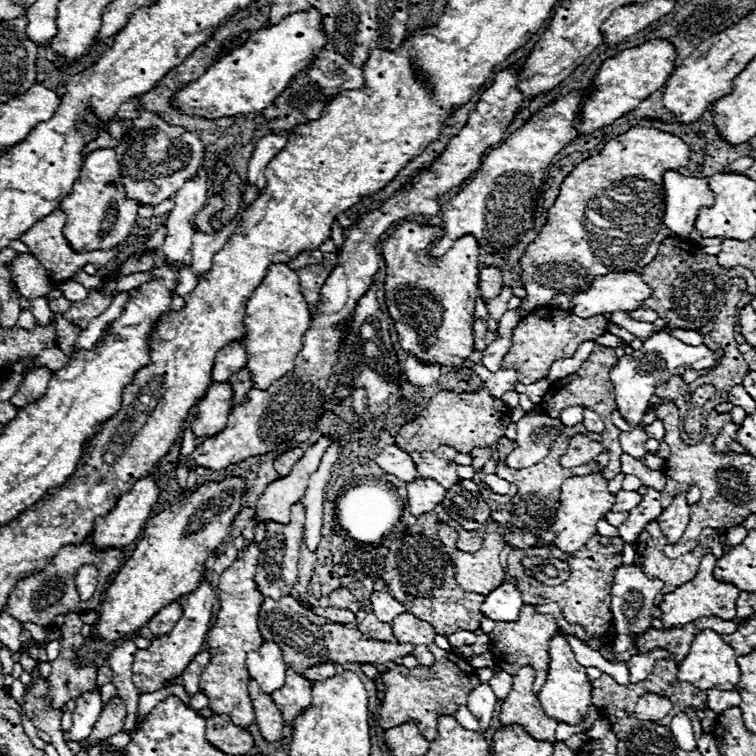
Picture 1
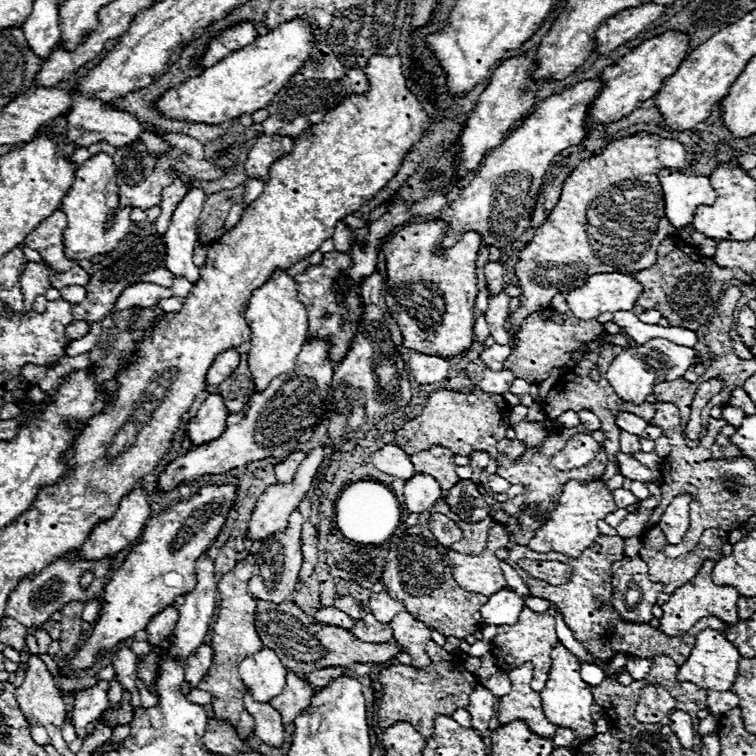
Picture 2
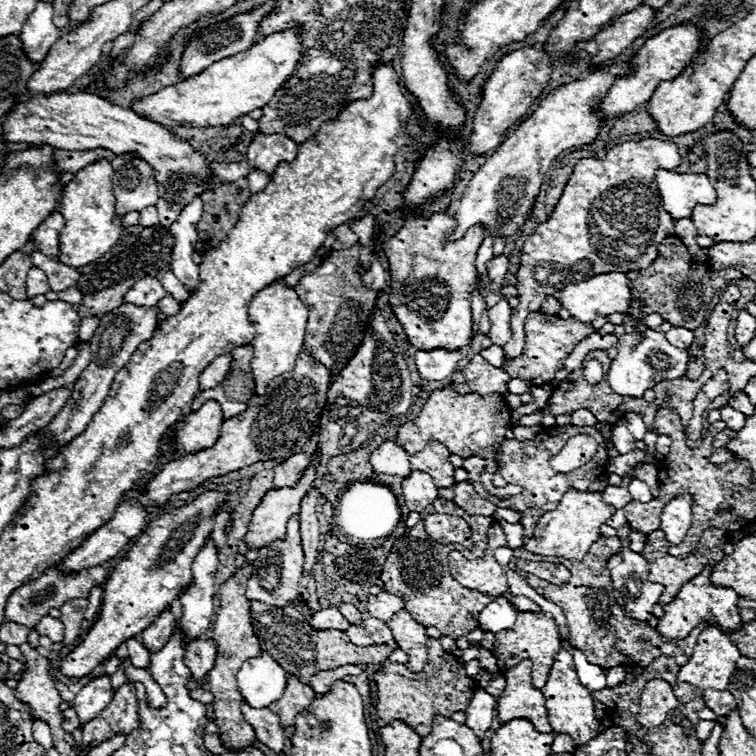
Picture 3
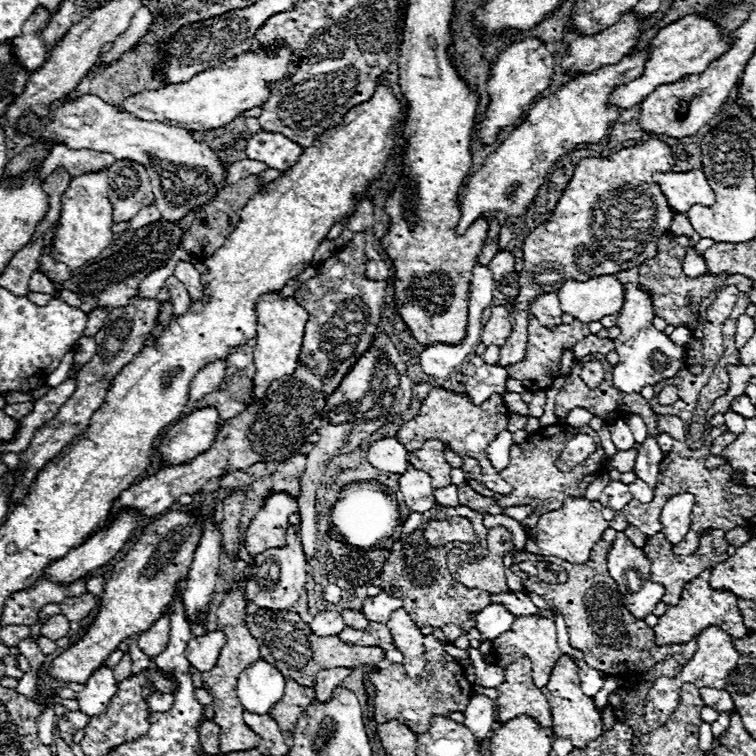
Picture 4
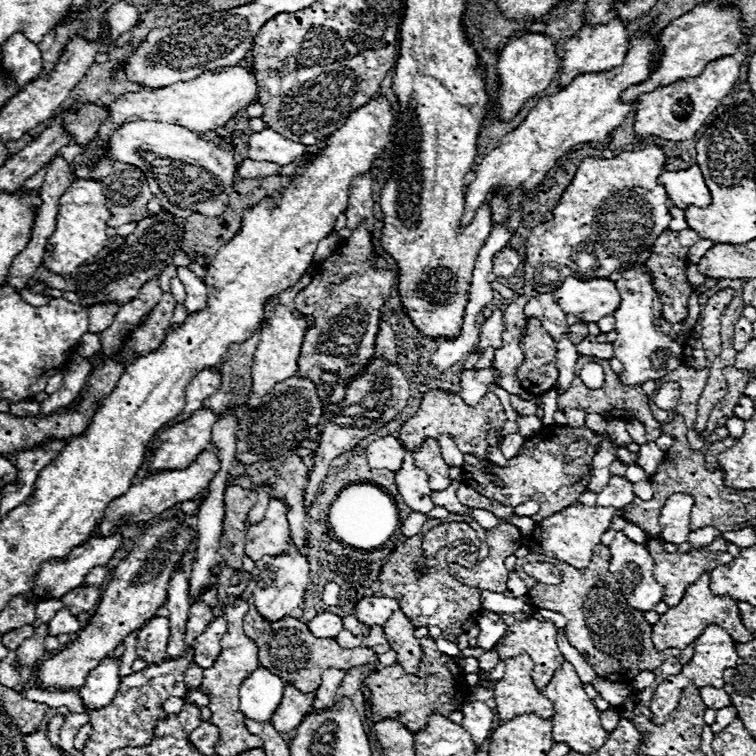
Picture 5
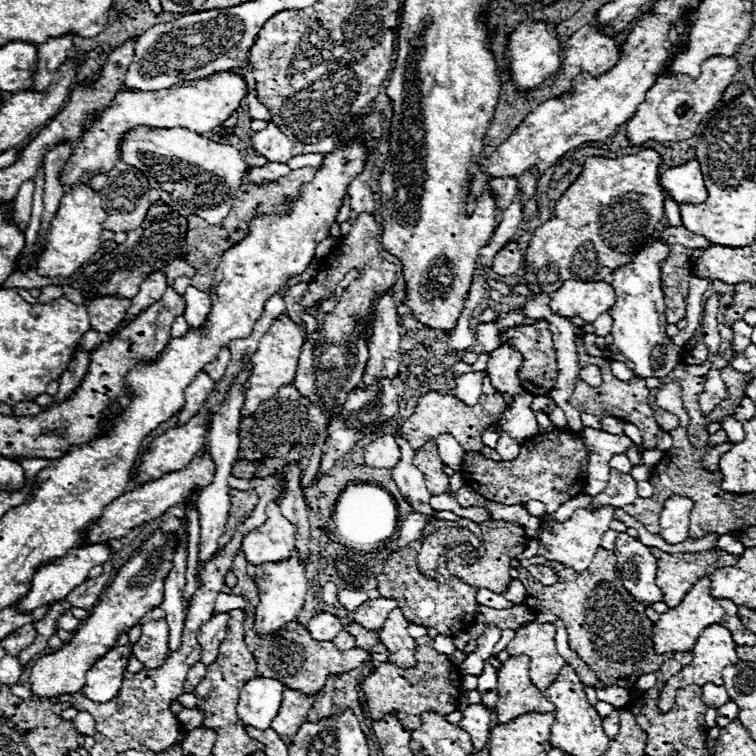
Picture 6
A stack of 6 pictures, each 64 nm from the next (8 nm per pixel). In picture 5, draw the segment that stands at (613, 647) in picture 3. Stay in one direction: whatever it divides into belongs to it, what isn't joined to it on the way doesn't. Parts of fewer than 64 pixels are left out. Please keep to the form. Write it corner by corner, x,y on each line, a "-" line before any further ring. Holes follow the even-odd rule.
604,544
596,546
592,562
584,570
576,570
568,564
554,560
552,564
562,570
564,580
558,586
546,586
522,572
524,558
516,560
516,572
528,586
530,604
536,608
558,612
566,618
568,642
584,656
584,660
594,668
594,672
610,682
630,684
640,672
656,670
666,658
676,656
680,664
688,664
694,654
694,646
684,650
664,650
658,652
652,644
652,626
646,622
644,614
632,608
620,590
620,584
610,574
610,550
-
542,604
542,606
540,606

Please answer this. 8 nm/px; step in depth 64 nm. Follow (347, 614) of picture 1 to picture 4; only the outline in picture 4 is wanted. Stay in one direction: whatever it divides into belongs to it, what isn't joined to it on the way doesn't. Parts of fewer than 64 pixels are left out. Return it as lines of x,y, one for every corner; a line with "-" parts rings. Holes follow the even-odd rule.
326,610
314,616
314,620
310,622
310,628
312,632
316,632
316,636
334,636
334,634
340,634
346,628
346,624
338,612

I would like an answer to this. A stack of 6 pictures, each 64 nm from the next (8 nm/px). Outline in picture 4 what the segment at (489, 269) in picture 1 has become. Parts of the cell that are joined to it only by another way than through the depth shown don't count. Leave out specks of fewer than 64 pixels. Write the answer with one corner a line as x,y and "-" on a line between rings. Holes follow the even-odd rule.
500,250
488,264
488,268
492,270
496,282
506,278
508,274
512,274
514,266
516,266
516,256
512,252
506,252
506,250

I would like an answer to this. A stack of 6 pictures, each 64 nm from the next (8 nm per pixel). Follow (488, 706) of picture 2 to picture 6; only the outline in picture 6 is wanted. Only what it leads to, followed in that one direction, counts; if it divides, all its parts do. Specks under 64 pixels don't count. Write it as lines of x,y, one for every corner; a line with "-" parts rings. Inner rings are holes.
470,704
462,712
462,720
458,722
464,732
470,734
472,746
476,752
480,752
490,738
490,712
482,704

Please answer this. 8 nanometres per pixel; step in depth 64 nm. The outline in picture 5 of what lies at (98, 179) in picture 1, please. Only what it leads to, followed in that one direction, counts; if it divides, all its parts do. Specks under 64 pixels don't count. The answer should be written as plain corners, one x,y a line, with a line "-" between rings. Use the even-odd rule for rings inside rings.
76,178
70,184
68,192
64,192
64,196
60,198
60,212
56,218
56,230
48,240
46,256
42,260
42,266
48,272
68,276
78,266
82,266
90,256
98,254
104,248
104,242
106,242
104,230
106,230
106,220
110,218
110,212
104,206
106,198
104,198
102,190
104,190
102,182

